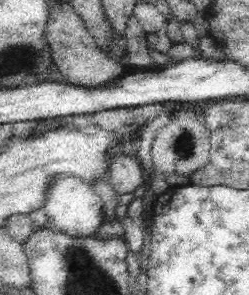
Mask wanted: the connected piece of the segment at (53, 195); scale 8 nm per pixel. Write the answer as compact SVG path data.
M59 173L51 175L47 181L47 193L43 199L43 210L50 219L51 227L59 232L69 234L71 237L89 238L90 233L95 233L99 225L104 223L101 198L95 194L89 183L74 175Z

